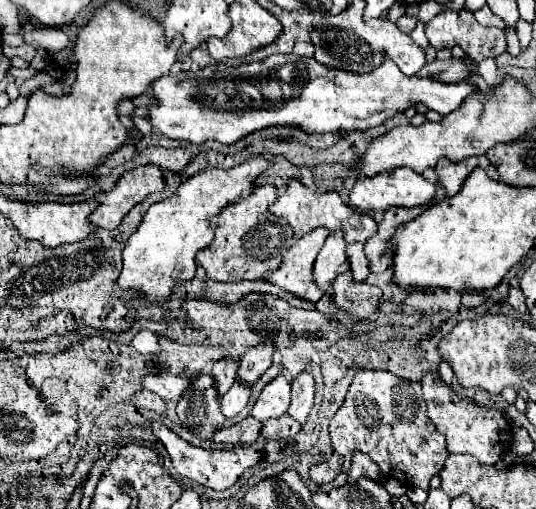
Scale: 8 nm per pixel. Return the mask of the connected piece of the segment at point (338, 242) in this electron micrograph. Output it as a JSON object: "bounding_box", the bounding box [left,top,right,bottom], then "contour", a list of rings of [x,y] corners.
{"bounding_box":[313,233,349,293],"contour":[[[333,233],[327,237],[323,249],[319,251],[315,263],[313,263],[313,281],[319,285],[319,289],[325,293],[333,279],[345,271],[349,271],[349,261],[345,255],[347,243],[343,241],[341,233]]]}

